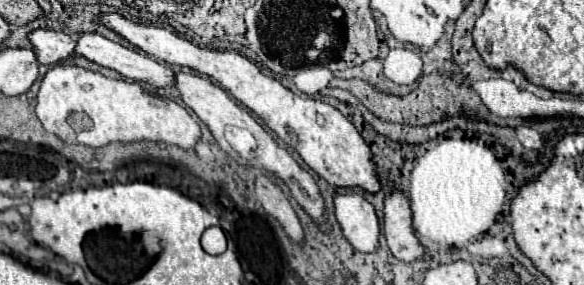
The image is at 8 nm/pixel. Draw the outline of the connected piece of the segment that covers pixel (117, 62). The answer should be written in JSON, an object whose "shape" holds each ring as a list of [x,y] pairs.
{"shape":[[[83,34],[79,36],[77,40],[77,48],[75,52],[99,66],[105,66],[105,68],[111,68],[115,72],[119,72],[121,76],[129,78],[129,80],[135,80],[135,82],[147,82],[155,88],[173,88],[175,86],[175,70],[171,70],[169,66],[165,64],[159,64],[155,58],[143,54],[143,52],[137,52],[135,48],[125,48],[113,40],[107,40],[99,34]]]}

